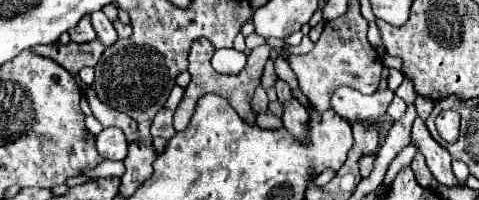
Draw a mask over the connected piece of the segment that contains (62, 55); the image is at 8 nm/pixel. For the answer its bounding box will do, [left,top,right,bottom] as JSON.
[32,40,104,76]

